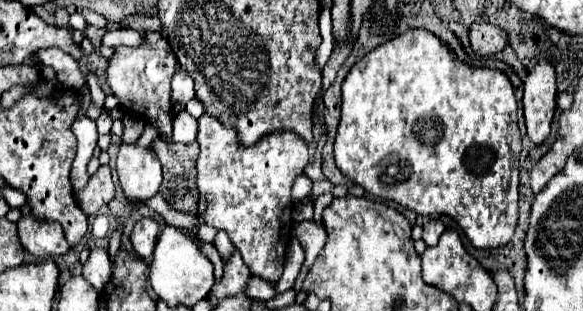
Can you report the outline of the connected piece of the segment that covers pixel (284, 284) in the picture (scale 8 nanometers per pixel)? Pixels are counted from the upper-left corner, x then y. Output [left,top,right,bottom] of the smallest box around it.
[275,238,303,294]

